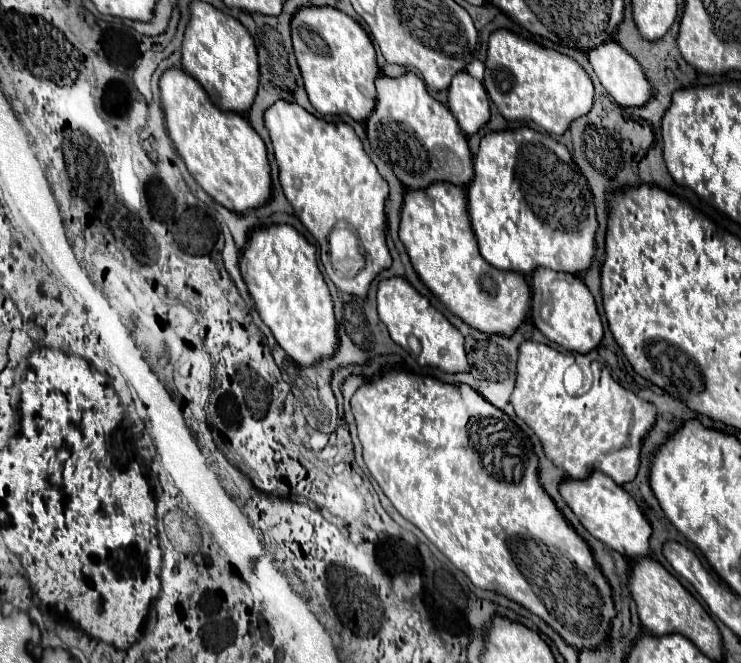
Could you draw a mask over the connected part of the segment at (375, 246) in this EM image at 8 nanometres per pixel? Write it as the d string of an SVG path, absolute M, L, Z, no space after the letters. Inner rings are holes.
M275 101L275 105L271 105L263 115L273 141L283 193L305 229L321 243L327 275L341 291L365 297L373 277L391 265L391 255L385 243L387 183L367 157L361 139L347 123L327 123L291 101ZM337 221L347 221L357 231L363 247L365 267L355 277L341 277L329 263L327 237Z

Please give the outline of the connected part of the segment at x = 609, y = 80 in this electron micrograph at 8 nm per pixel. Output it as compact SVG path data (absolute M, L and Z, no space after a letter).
M617 41L589 49L587 59L605 91L619 105L637 107L651 97L651 87L641 65Z

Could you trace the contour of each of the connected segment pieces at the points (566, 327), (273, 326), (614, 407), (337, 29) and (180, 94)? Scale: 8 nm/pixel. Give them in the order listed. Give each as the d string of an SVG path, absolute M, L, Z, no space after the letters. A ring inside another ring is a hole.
M535 269L531 277L531 289L531 319L549 341L571 353L589 353L601 343L603 323L597 313L597 305L591 291L579 277L571 273L555 273L551 269Z
M269 225L253 231L249 237L249 243L241 255L241 275L249 289L249 295L255 301L255 307L263 319L263 323L271 329L277 343L287 351L291 359L295 359L299 365L313 365L319 361L319 357L329 357L335 351L337 337L337 321L333 315L333 301L329 287L317 267L317 255L315 247L291 225Z
M521 343L511 405L517 417L539 437L545 457L563 469L567 477L581 479L593 471L601 471L617 485L625 485L637 475L639 445L655 421L655 407L615 383L599 361L591 363L593 387L585 395L569 395L563 385L563 375L571 363L569 353L563 355L549 345Z
M301 7L299 13L293 15L291 21L293 35L293 51L305 81L305 89L311 105L321 115L349 115L355 121L365 121L375 107L375 77L379 75L379 67L375 63L375 47L365 33L365 29L335 7Z
M167 69L161 75L159 81L161 89L161 103L165 111L165 125L169 131L169 137L185 161L191 177L225 209L231 209L233 213L245 213L249 209L261 207L269 195L271 195L271 175L269 175L269 161L267 161L267 149L263 139L251 129L247 119L239 113L227 113L221 111L211 103L205 89L195 81L191 75L187 75L183 69Z

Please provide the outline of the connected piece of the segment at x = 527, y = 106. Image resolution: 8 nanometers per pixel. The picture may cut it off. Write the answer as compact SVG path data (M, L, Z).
M497 29L489 37L483 85L505 119L537 123L541 129L545 129L551 135L563 135L569 129L573 119L587 115L593 107L593 83L575 59L571 59L559 51L541 47L533 41L527 41L507 29Z

